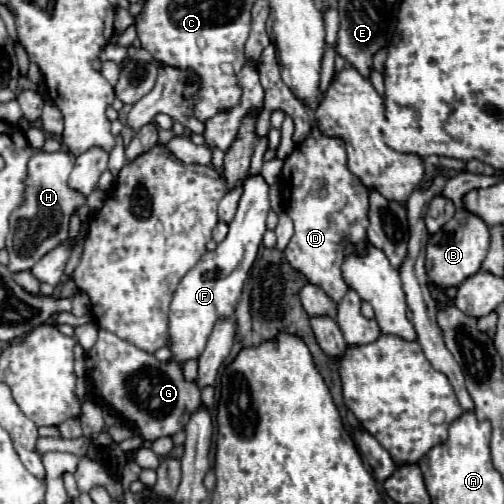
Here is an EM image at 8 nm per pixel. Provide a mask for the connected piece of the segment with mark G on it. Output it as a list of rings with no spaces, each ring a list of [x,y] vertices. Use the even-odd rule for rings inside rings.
[[[99,330],[95,346],[87,352],[85,366],[105,408],[115,410],[123,422],[141,430],[141,436],[151,442],[179,432],[201,404],[201,388],[185,380],[179,362],[159,362],[153,354],[109,334],[109,330]]]

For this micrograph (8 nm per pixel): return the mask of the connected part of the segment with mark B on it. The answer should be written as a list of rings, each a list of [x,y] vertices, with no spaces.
[[[457,208],[455,216],[441,228],[441,232],[431,234],[427,240],[425,270],[427,270],[429,284],[439,290],[457,288],[461,282],[465,282],[465,278],[477,274],[481,268],[481,262],[489,250],[487,242],[489,242],[487,224],[479,216],[475,216],[463,208]]]

